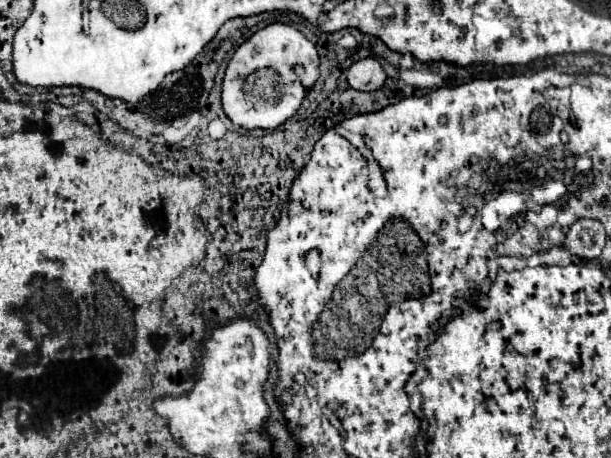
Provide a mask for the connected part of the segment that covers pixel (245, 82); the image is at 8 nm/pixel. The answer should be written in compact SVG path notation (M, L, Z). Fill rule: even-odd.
M271 23L247 39L231 57L221 101L227 117L245 129L277 129L301 107L313 83L319 79L319 53L295 27Z

